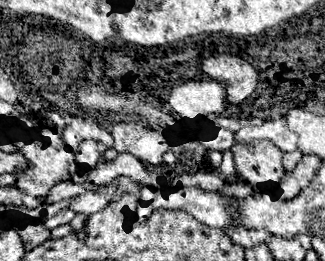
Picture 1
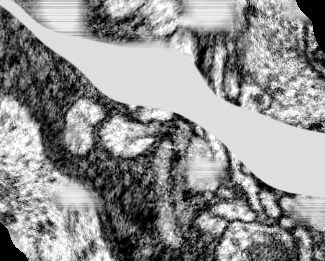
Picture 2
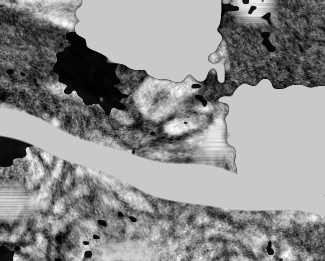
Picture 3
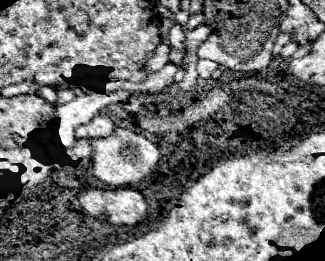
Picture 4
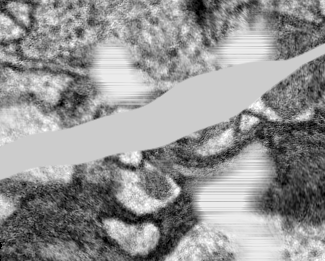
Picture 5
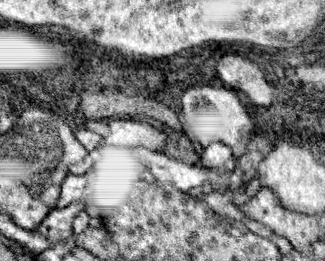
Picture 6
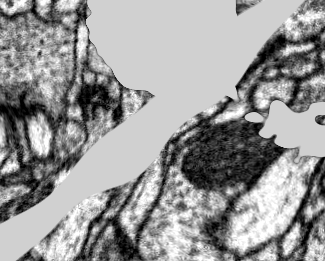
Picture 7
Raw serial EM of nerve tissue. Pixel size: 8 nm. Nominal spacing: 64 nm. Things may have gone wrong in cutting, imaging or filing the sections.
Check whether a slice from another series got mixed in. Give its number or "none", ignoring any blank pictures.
7

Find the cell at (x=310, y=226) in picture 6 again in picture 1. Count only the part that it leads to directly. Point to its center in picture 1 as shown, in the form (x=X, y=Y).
(x=260, y=163)

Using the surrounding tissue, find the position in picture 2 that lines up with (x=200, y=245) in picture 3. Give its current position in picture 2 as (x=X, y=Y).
(x=250, y=0)

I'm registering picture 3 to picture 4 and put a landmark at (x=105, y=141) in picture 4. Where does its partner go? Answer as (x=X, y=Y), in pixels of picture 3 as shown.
(x=179, y=113)

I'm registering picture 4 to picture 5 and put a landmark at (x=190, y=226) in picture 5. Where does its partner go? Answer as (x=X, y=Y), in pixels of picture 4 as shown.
(x=181, y=197)

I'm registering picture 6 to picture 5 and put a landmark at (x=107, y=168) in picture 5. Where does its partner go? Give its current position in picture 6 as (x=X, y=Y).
(x=243, y=148)

